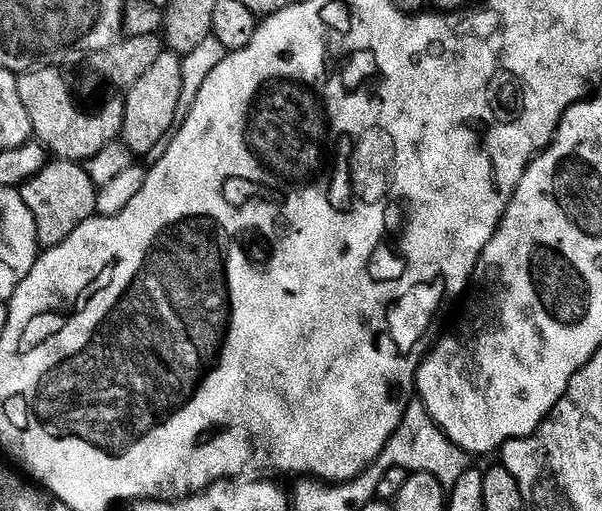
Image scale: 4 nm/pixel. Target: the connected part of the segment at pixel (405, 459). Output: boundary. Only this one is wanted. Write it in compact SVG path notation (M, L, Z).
M411 400L407 402L400 424L388 436L386 441L388 448L382 451L388 456L386 462L389 466L399 466L406 471L419 470L420 472L432 472L440 484L450 487L460 476L460 472L467 469L468 455L465 450L460 449L453 440L439 428L432 420L432 416L424 408L420 400Z

